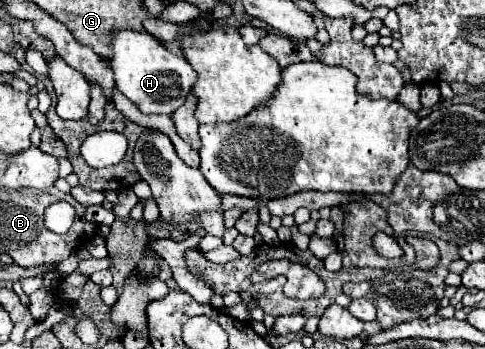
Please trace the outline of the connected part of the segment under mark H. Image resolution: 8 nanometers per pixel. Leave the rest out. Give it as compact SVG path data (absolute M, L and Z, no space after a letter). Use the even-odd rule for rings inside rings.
M122 29L120 33L112 33L110 65L114 71L116 89L126 95L144 115L172 115L186 101L196 81L196 71L188 65L188 61L170 53L154 35L146 31Z

